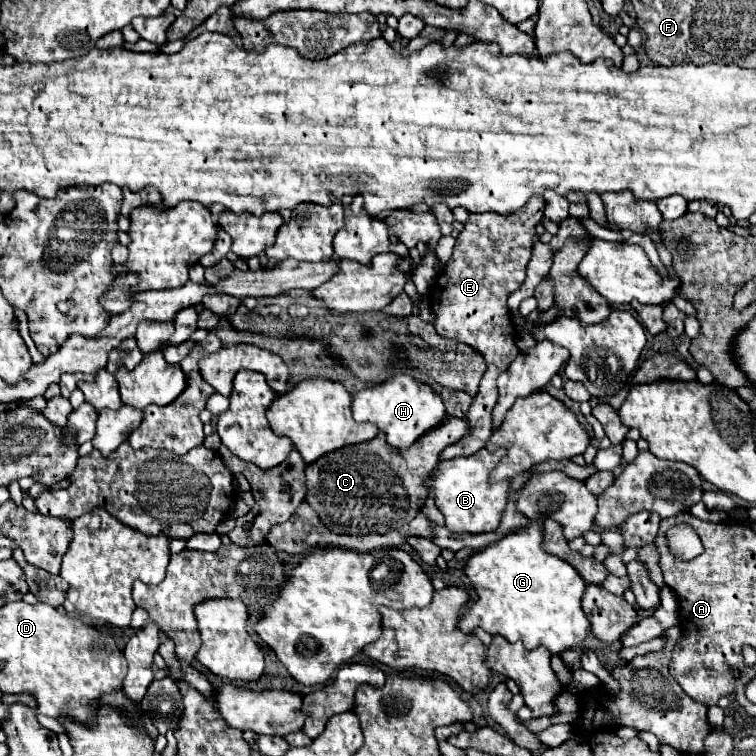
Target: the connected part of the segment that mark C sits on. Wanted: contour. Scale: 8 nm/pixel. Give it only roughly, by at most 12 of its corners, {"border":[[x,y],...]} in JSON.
{"border":[[447,415],[403,451],[379,433],[307,465],[307,503],[337,535],[401,529],[427,501]]}

